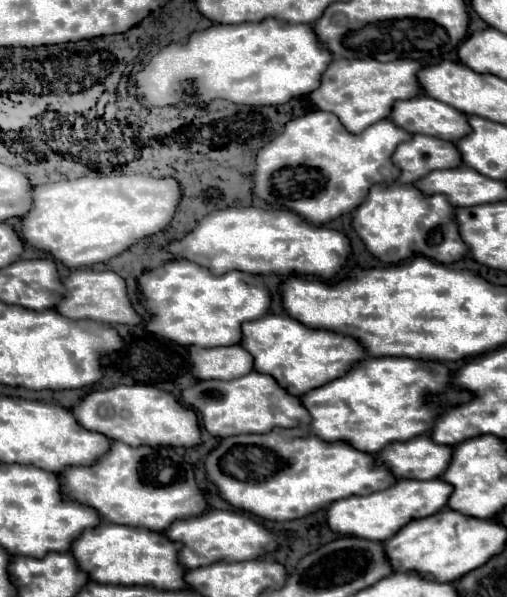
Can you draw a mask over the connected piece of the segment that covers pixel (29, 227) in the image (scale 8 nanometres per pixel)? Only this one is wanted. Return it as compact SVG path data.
M97 176L97 178L77 178L53 184L35 186L31 192L31 208L21 218L21 238L41 250L47 256L53 256L55 262L67 268L81 268L91 266L97 262L107 262L109 258L119 256L137 240L151 236L169 226L173 212L179 204L179 184L173 178L157 180L151 176Z

